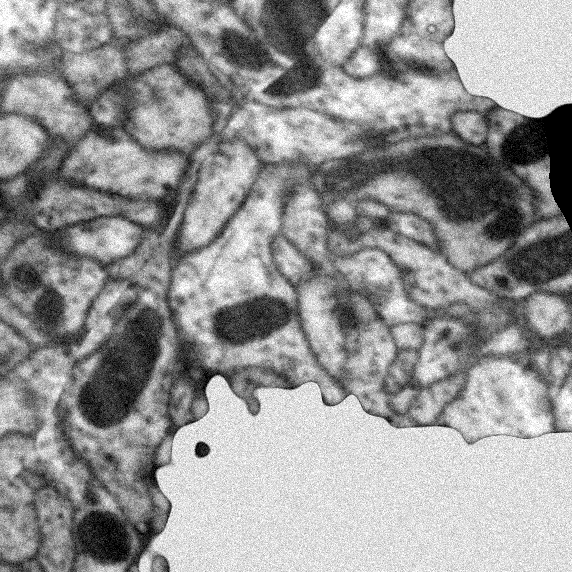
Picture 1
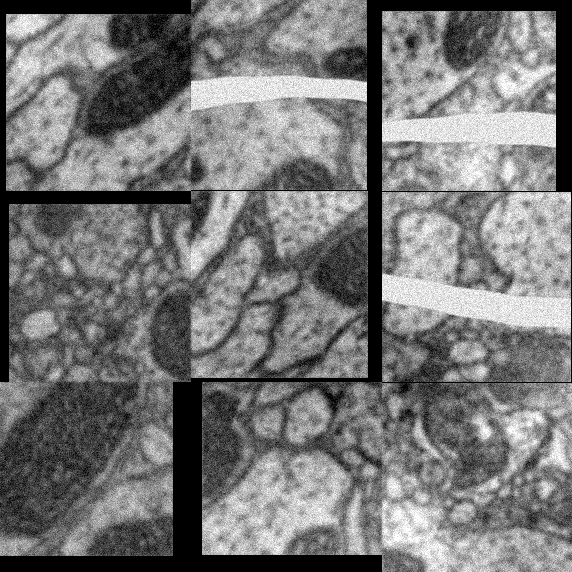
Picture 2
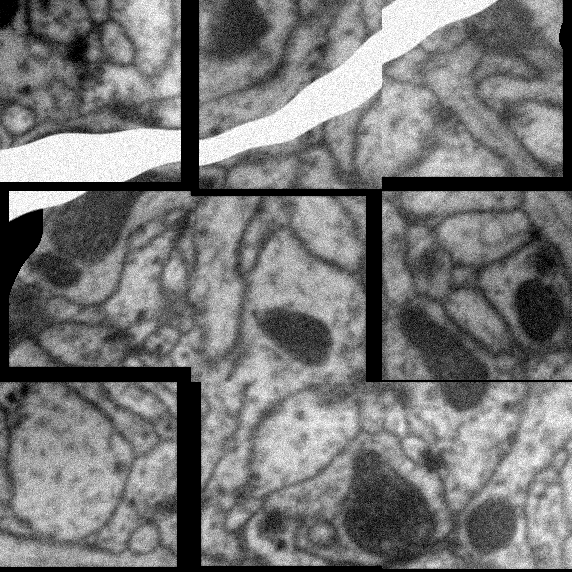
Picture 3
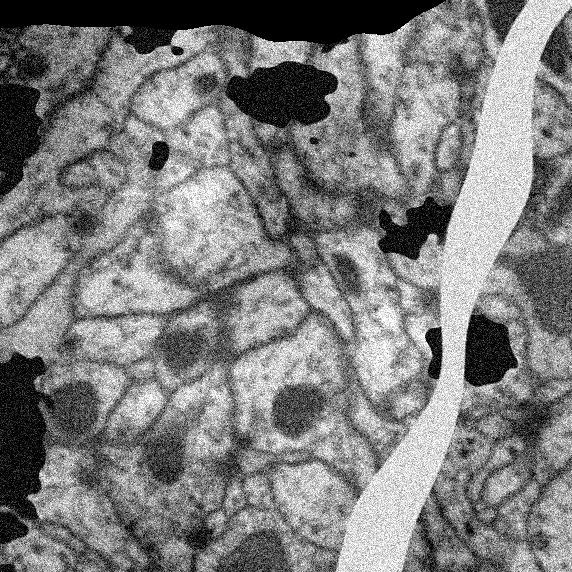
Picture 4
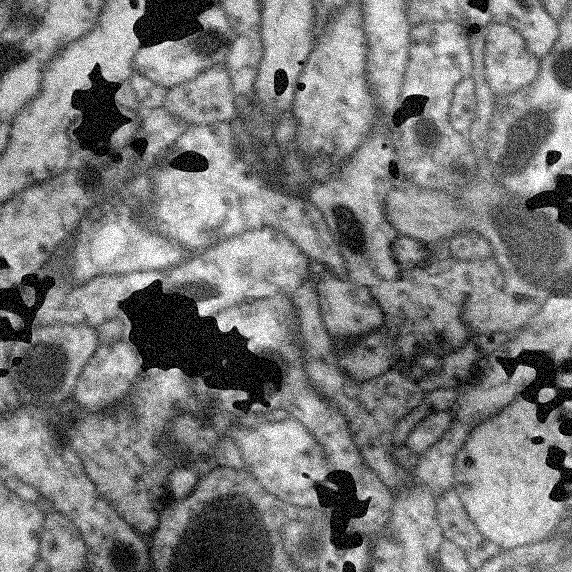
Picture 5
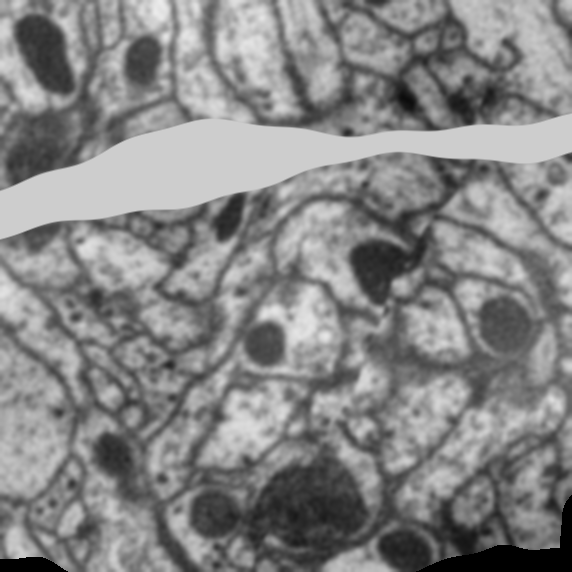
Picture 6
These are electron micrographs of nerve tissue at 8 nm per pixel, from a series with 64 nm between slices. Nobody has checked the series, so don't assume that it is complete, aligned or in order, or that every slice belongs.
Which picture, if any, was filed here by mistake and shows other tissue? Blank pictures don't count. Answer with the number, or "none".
2

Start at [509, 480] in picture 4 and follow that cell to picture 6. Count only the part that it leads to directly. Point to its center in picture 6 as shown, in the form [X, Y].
[109, 394]

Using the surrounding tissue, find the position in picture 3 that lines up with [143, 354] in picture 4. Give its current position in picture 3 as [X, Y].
[465, 260]

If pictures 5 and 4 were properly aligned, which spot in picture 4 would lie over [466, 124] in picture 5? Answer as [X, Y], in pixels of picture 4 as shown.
[452, 165]

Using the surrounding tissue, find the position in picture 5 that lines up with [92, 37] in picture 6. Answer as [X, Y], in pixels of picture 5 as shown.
[479, 124]

